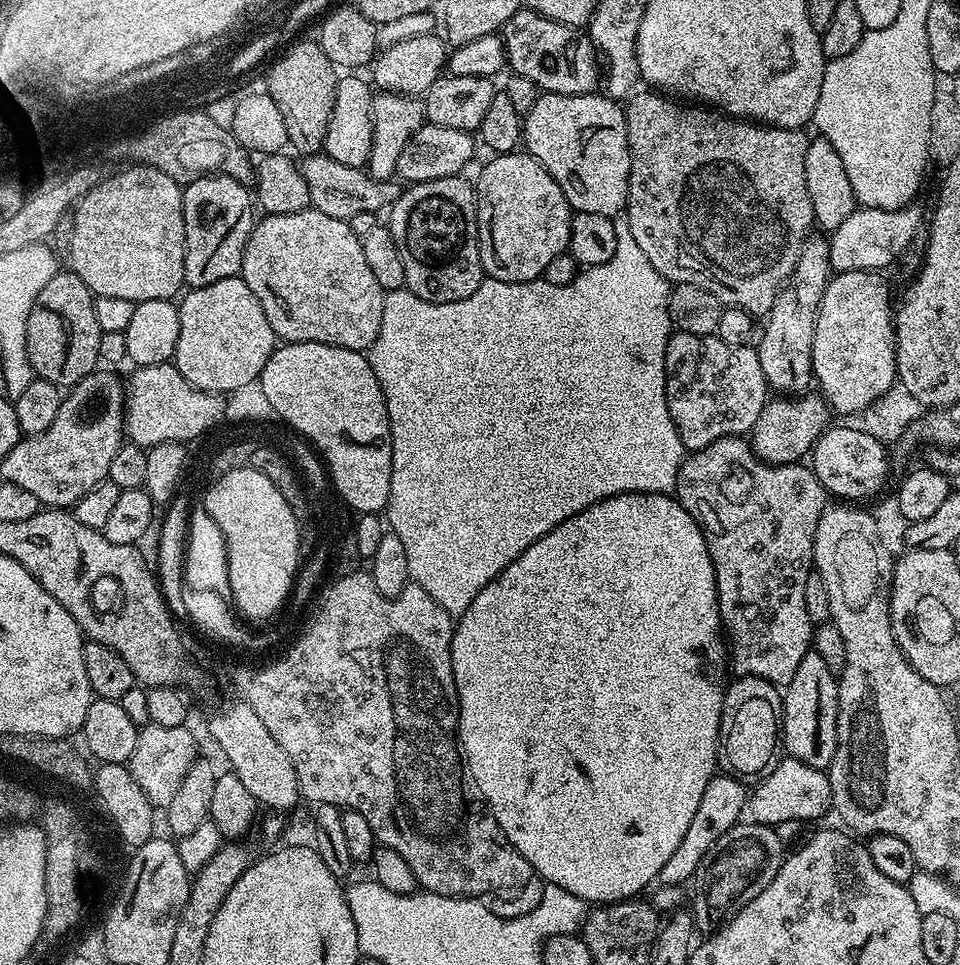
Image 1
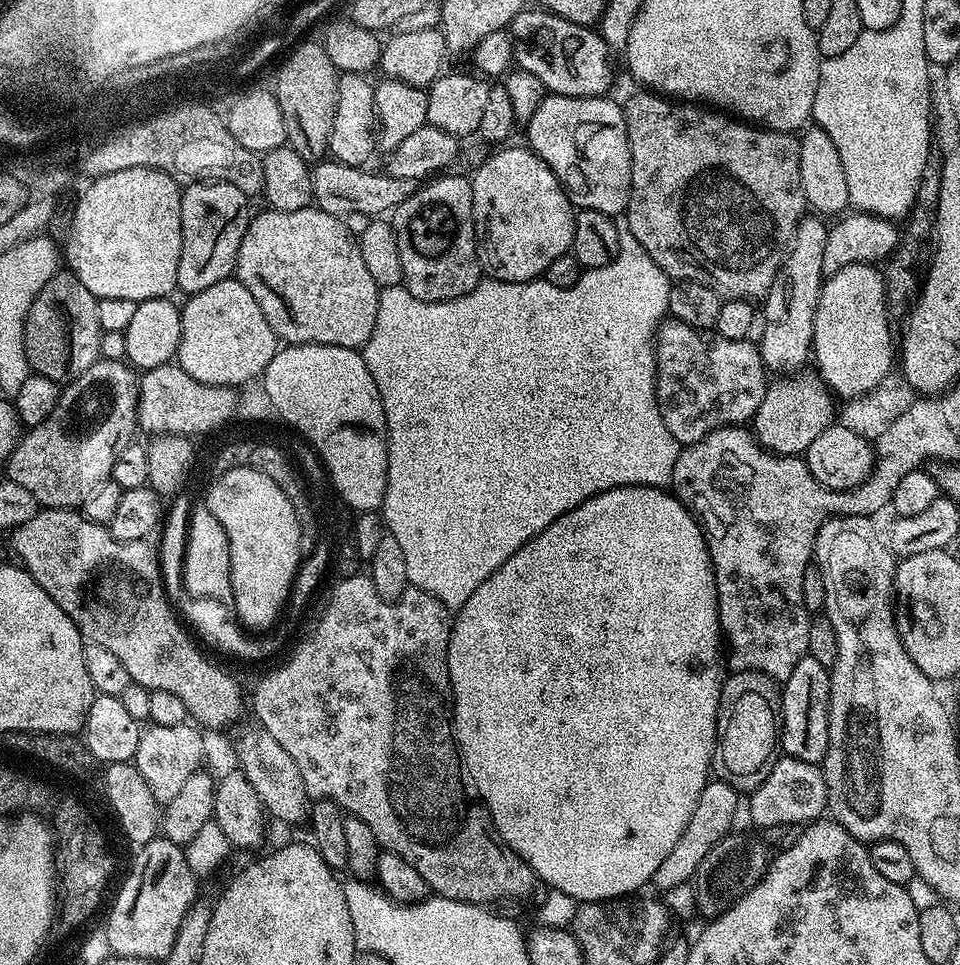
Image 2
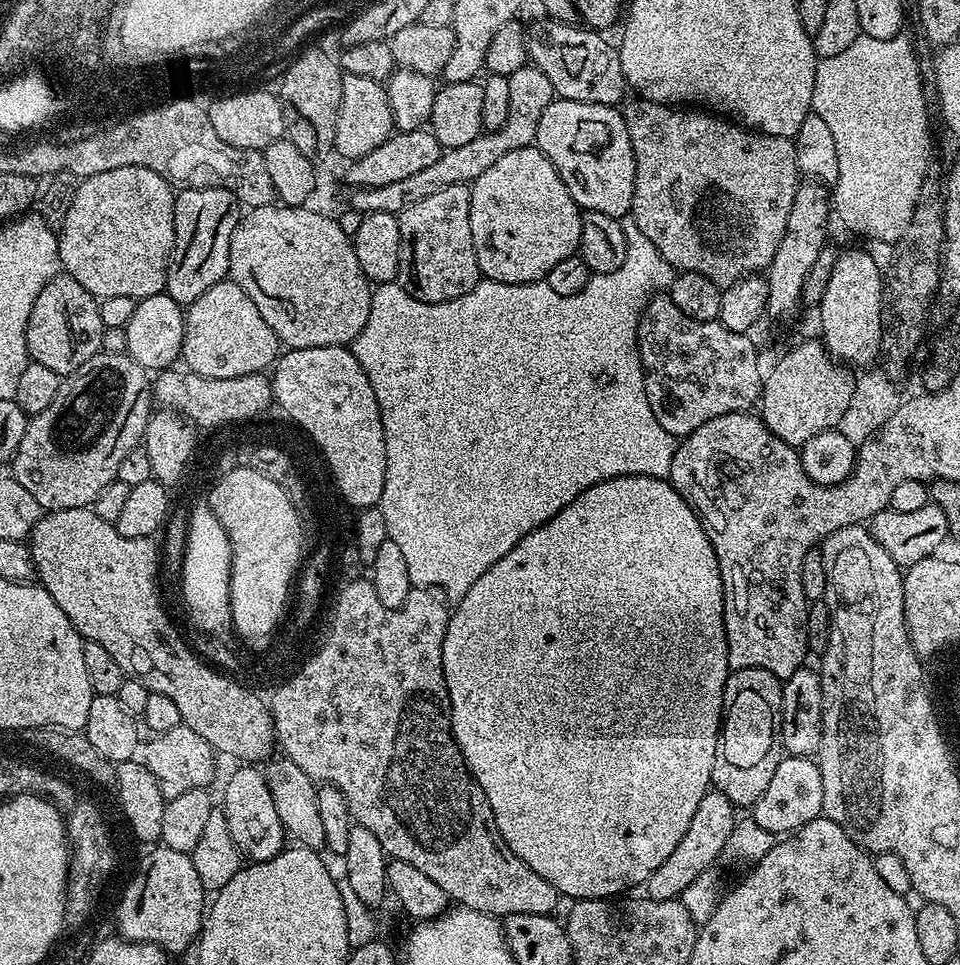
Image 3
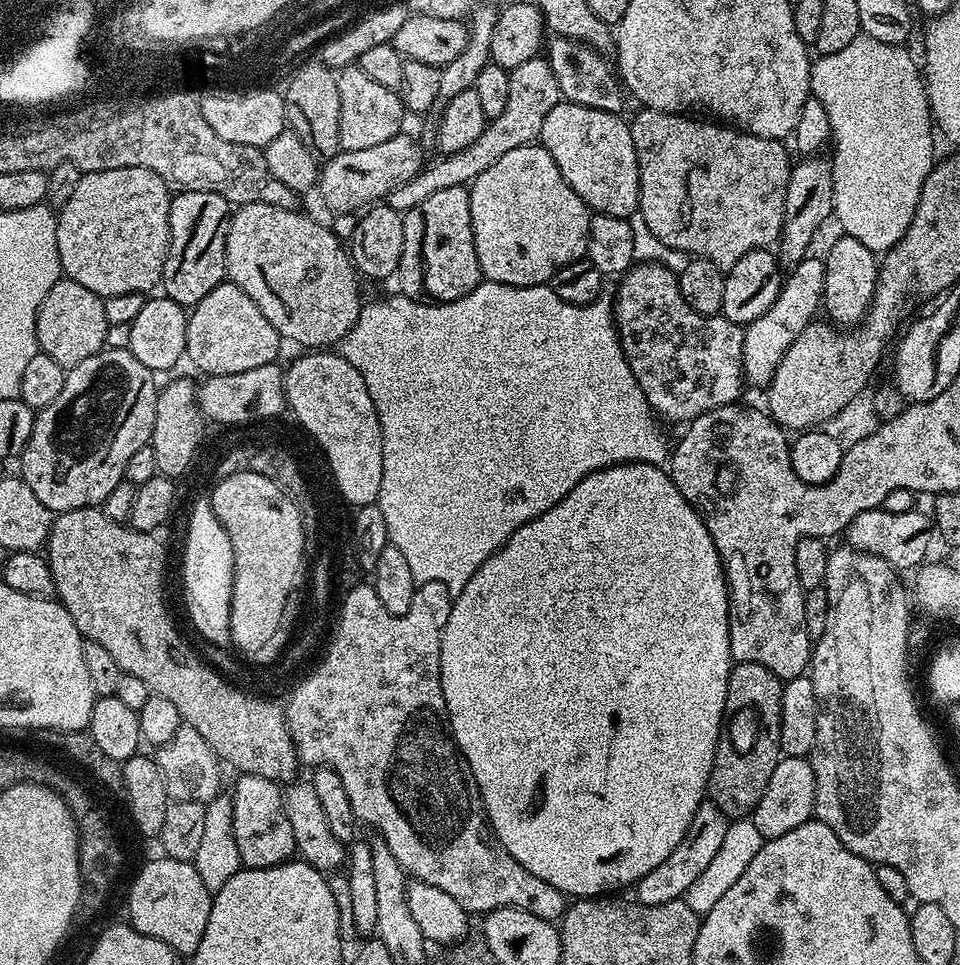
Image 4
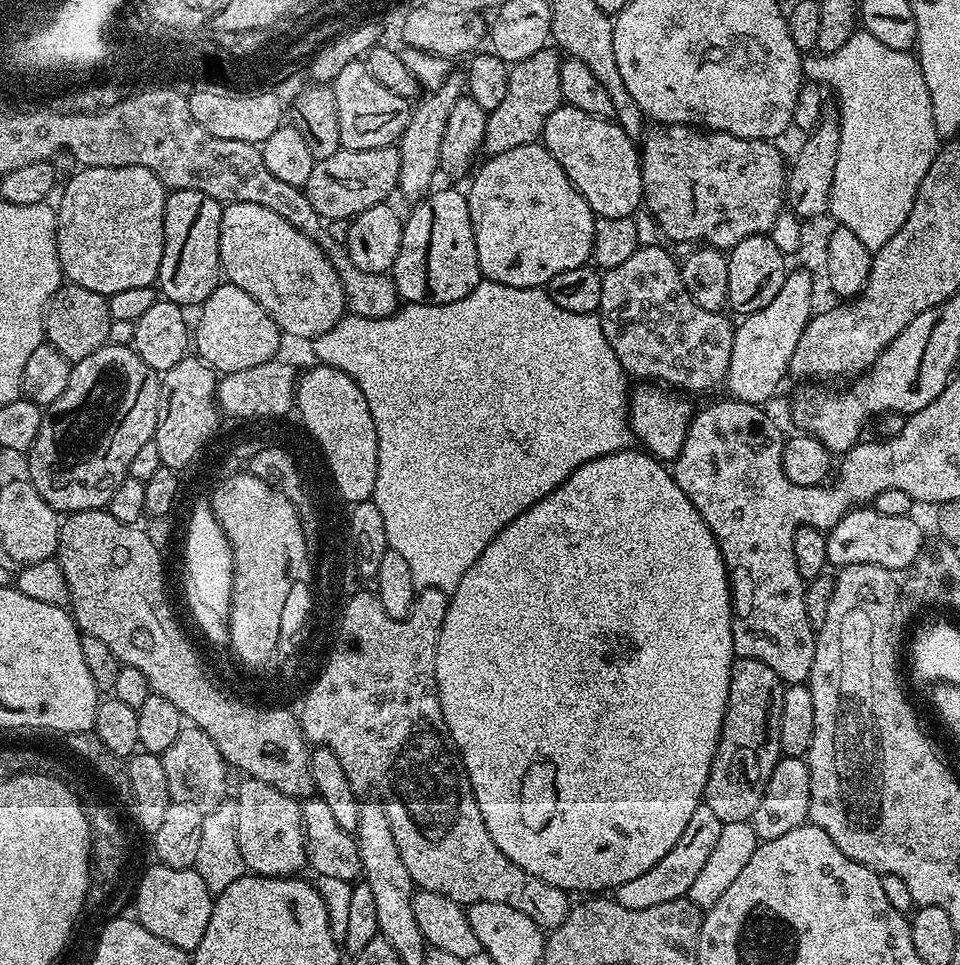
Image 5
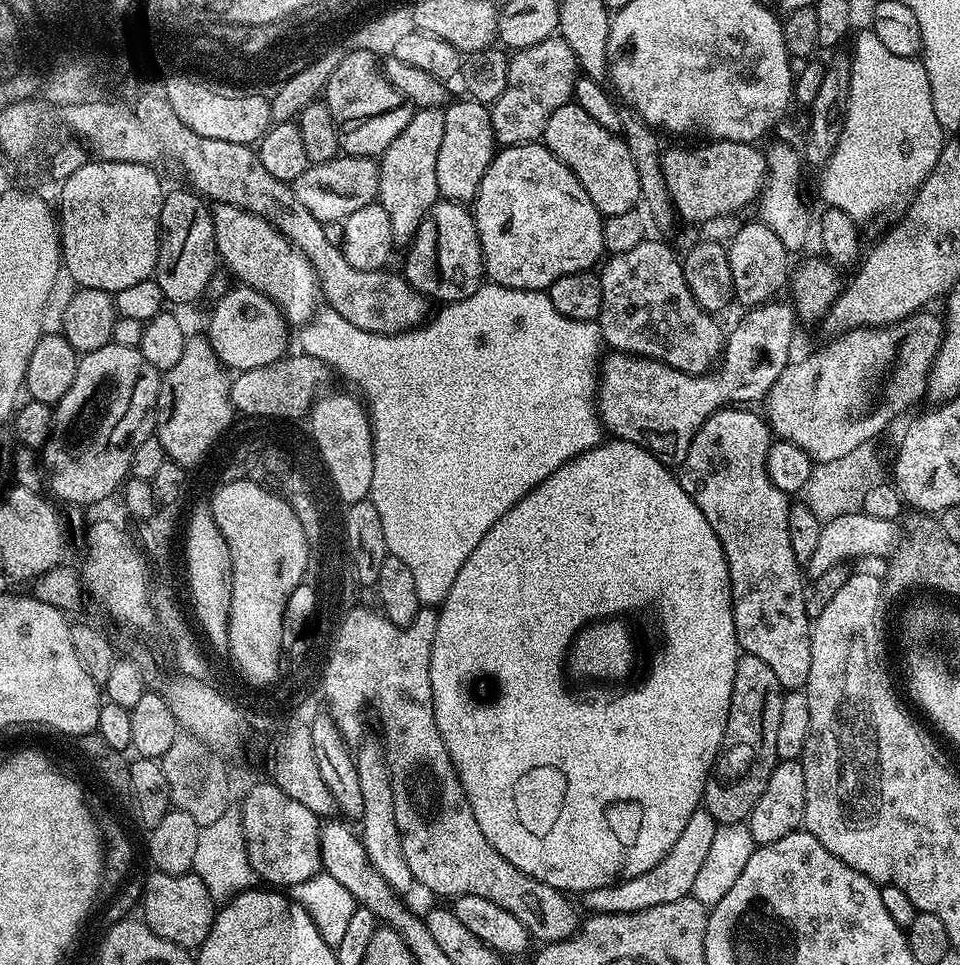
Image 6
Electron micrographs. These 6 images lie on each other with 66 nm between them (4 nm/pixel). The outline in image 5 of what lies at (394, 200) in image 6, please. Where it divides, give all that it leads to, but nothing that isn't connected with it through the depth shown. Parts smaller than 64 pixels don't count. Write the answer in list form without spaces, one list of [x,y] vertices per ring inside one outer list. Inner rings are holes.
[[[449,71],[448,80],[445,84],[435,89],[431,94],[425,95],[412,108],[412,116],[408,120],[406,130],[398,141],[400,149],[400,183],[398,192],[399,195],[402,194],[406,199],[412,200],[411,202],[419,201],[433,187],[432,179],[438,176],[440,172],[442,134],[446,134],[446,122],[450,118],[450,110],[454,110],[454,102],[465,95],[465,84],[466,76],[463,71]]]

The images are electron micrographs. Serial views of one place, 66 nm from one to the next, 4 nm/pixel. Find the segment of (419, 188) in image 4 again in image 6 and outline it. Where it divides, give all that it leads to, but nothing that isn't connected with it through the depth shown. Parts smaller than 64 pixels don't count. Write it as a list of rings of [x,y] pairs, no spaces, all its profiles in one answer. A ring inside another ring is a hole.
[[[553,34],[534,46],[515,49],[508,61],[510,78],[506,78],[506,90],[490,108],[492,129],[497,145],[530,144],[543,137],[550,114],[573,99],[578,79],[576,55],[559,34]]]

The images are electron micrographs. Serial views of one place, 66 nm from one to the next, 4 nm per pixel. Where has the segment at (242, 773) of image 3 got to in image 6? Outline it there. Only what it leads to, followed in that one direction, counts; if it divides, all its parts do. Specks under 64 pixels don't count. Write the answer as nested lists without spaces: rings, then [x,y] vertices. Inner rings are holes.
[[[256,784],[239,805],[244,831],[244,849],[253,873],[265,885],[280,890],[291,889],[293,884],[306,882],[306,878],[321,871],[320,826],[321,821],[302,802],[294,802],[277,784]]]

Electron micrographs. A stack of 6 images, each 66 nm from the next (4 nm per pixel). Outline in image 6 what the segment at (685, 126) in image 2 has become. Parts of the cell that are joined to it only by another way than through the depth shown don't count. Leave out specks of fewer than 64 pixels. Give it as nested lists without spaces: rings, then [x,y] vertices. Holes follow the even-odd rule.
[[[712,140],[700,142],[697,148],[672,148],[660,157],[662,174],[666,178],[666,190],[672,199],[672,207],[676,209],[677,217],[682,221],[689,220],[696,226],[703,226],[709,221],[720,217],[735,217],[735,212],[743,210],[747,204],[752,204],[760,196],[764,188],[764,179],[770,176],[769,157],[760,153],[755,143],[743,144],[729,140]]]

